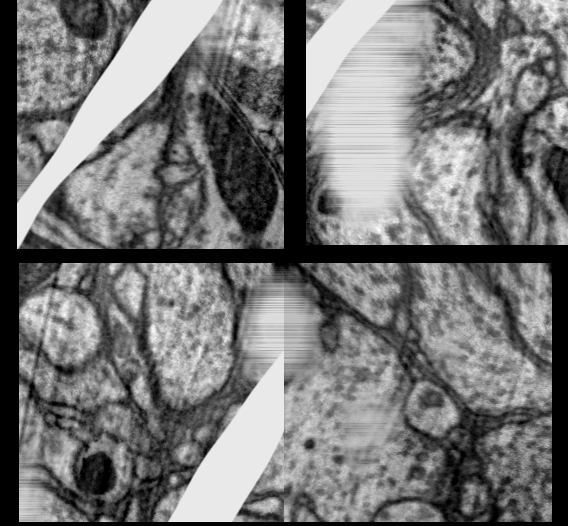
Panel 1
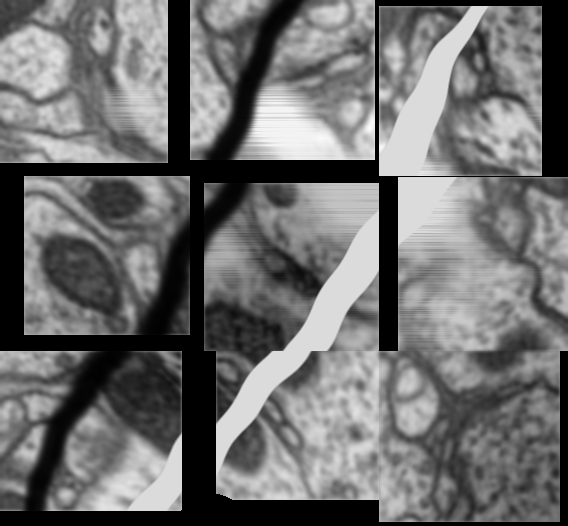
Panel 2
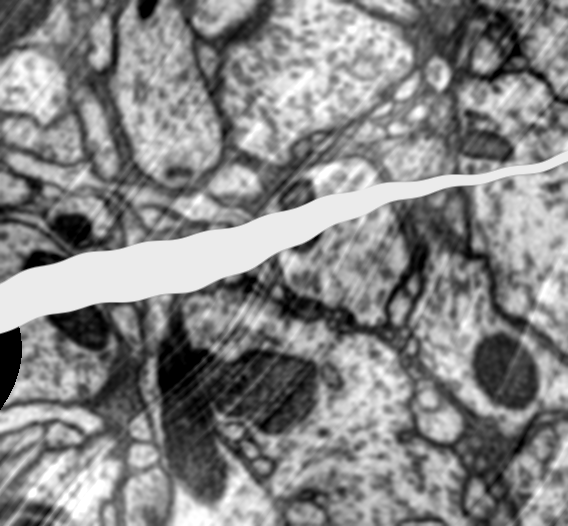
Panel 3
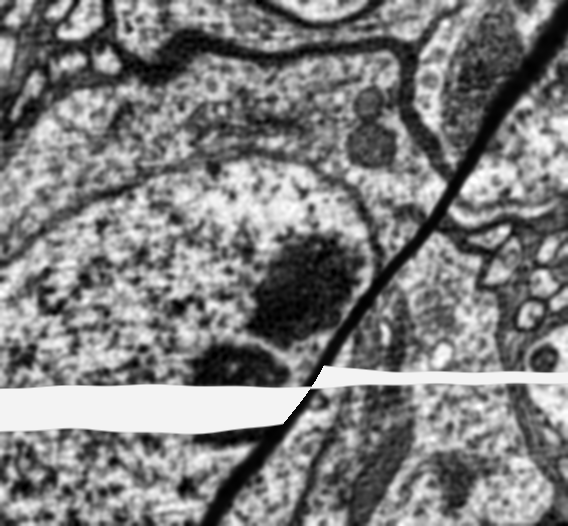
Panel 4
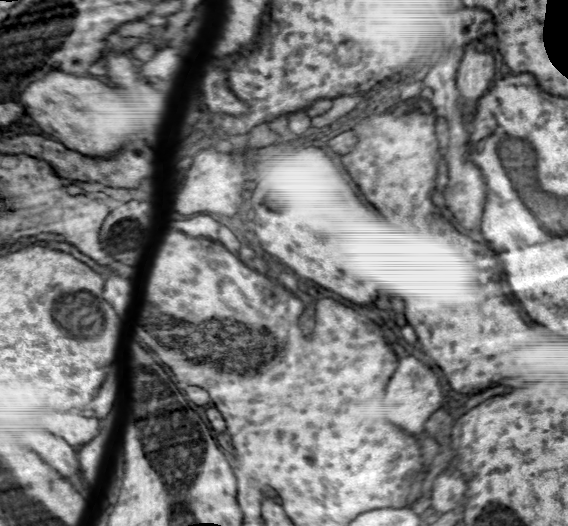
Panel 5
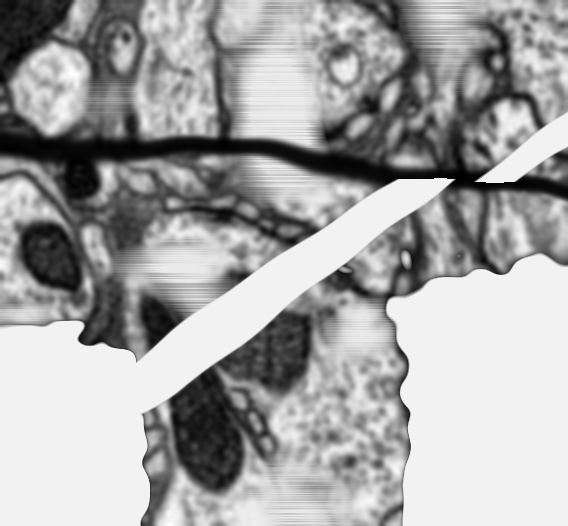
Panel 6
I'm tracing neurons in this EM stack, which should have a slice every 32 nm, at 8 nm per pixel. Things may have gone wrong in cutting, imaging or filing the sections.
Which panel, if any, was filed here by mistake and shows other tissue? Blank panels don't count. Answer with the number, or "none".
4

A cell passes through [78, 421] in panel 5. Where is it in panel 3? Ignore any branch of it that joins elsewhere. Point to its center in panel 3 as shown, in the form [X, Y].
[59, 435]

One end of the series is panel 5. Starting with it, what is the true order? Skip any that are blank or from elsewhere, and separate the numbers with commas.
5, 1, 6, 2, 3

